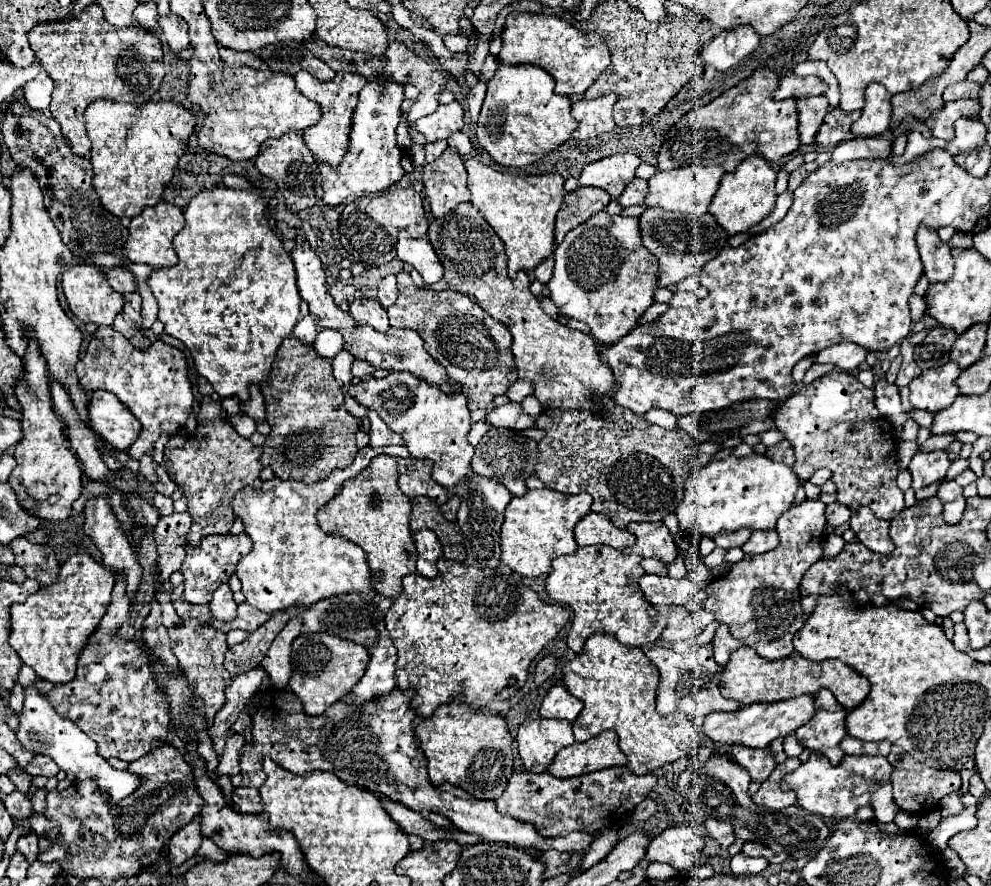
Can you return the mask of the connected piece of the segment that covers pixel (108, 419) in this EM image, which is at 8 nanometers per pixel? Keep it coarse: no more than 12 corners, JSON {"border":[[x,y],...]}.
{"border":[[93,391],[91,427],[113,449],[135,443],[141,423],[113,393]]}

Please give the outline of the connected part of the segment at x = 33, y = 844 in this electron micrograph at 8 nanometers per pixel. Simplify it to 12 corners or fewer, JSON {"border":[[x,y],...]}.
{"border":[[21,835],[17,851],[25,855],[29,865],[37,861],[37,835]]}

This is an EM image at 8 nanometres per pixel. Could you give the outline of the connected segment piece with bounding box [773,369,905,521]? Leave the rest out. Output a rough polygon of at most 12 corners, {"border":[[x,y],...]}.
{"border":[[847,371],[791,395],[773,419],[807,481],[837,501],[901,513],[895,427]]}

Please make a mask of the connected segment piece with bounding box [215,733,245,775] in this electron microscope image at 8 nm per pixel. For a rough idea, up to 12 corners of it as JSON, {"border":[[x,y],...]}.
{"border":[[239,733],[227,739],[217,775],[239,773],[239,753],[245,739]]}

